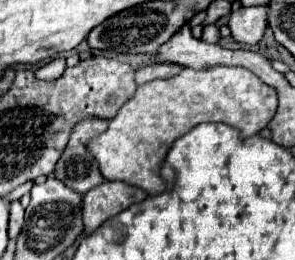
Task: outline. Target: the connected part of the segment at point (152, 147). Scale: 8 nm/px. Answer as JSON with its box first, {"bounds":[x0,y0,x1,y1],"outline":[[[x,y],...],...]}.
{"bounds":[83,67,277,235],"outline":[[[187,67],[183,73],[171,79],[155,79],[139,85],[135,95],[117,111],[113,119],[109,119],[107,131],[87,143],[89,153],[99,163],[101,175],[109,181],[83,195],[83,235],[93,233],[103,221],[121,213],[129,205],[143,201],[147,193],[161,193],[165,183],[159,177],[159,167],[167,155],[167,149],[195,125],[205,121],[221,121],[237,127],[245,137],[251,137],[267,127],[275,111],[277,91],[243,67],[215,67],[205,71]]]}

